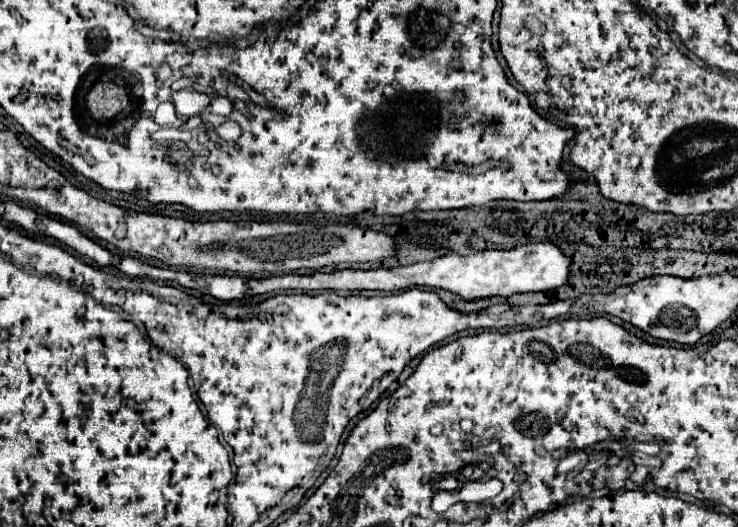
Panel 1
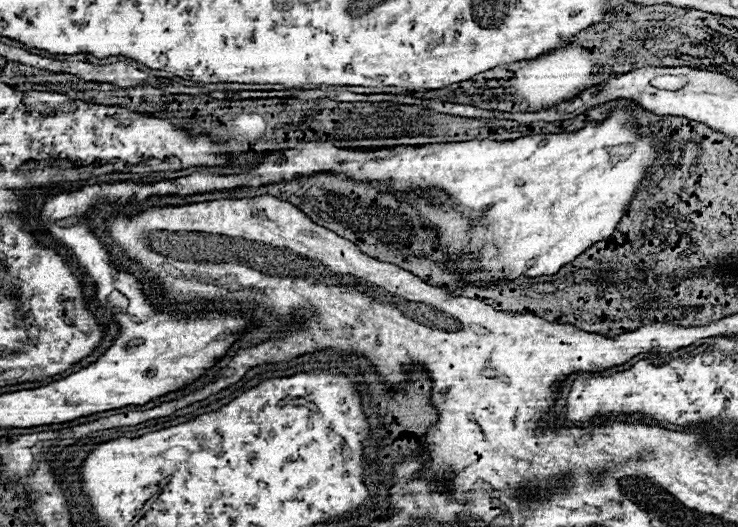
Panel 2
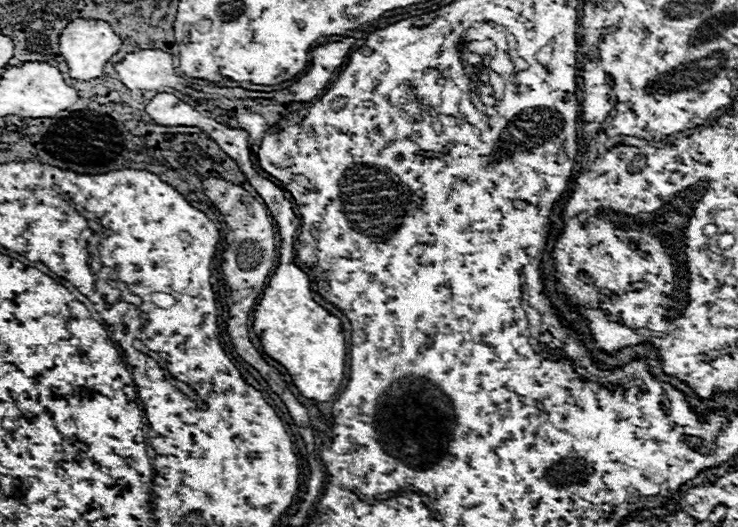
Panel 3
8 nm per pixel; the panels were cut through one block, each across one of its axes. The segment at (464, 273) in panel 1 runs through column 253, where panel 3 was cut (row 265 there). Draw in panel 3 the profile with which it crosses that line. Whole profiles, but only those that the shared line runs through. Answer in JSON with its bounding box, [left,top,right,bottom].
[254,262,346,402]

